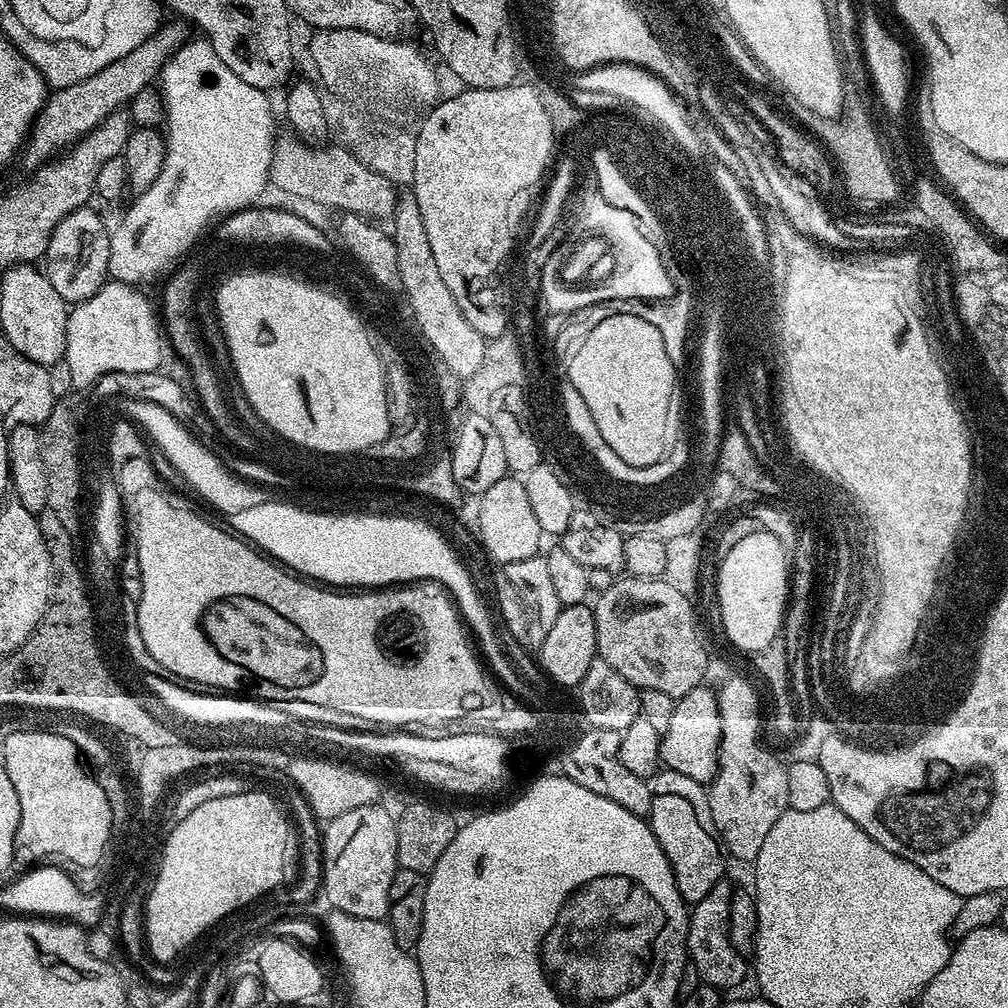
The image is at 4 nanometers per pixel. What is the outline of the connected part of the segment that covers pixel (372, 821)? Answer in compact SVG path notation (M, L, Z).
M379 803L358 806L358 810L346 810L338 818L327 821L322 832L322 892L328 895L331 907L338 912L354 914L354 918L384 920L388 914L390 886L397 870L398 838L397 817L391 816Z

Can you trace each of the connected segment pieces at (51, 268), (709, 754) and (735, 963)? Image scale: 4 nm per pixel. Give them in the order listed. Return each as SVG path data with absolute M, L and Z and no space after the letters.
M92 206L74 210L66 218L62 218L62 222L58 222L50 238L50 246L44 251L42 257L42 271L48 277L50 286L58 290L58 298L62 298L65 304L75 306L84 300L89 300L94 294L98 294L98 290L109 279L108 263L110 262L111 241L109 225L104 225L103 218L92 209Z
M701 686L690 690L690 694L675 701L670 728L660 741L660 759L665 769L686 774L698 783L707 785L716 775L720 764L720 739L722 738L722 718L718 710L716 692Z
M727 879L719 880L714 886L714 890L710 890L710 894L706 894L706 898L702 898L699 902L691 905L690 915L688 918L688 959L694 965L698 966L698 977L703 983L714 986L721 990L727 988L736 988L744 980L744 975L749 975L750 968L746 965L745 957L738 954L738 950L734 946L734 942L730 942L730 898L734 891L733 885L728 885Z

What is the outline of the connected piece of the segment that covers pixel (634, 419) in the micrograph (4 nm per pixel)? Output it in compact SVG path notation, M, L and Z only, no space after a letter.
M609 314L604 322L599 322L588 336L575 345L566 363L566 378L573 384L574 390L582 394L582 402L586 402L590 418L594 418L594 426L598 426L598 434L606 438L606 446L610 446L610 450L614 450L614 454L618 454L622 462L645 468L665 459L666 449L670 444L670 423L666 420L665 408L669 408L674 402L675 396L672 395L676 392L678 369L671 364L658 329L641 316Z

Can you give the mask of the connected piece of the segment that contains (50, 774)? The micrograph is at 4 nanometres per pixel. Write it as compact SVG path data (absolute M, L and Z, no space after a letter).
M12 733L2 748L8 756L6 770L12 771L14 790L21 803L21 822L16 836L17 857L21 861L40 862L44 860L43 856L50 856L82 865L93 864L104 848L108 818L114 810L105 785L91 776L92 772L82 763L74 742L58 734Z

